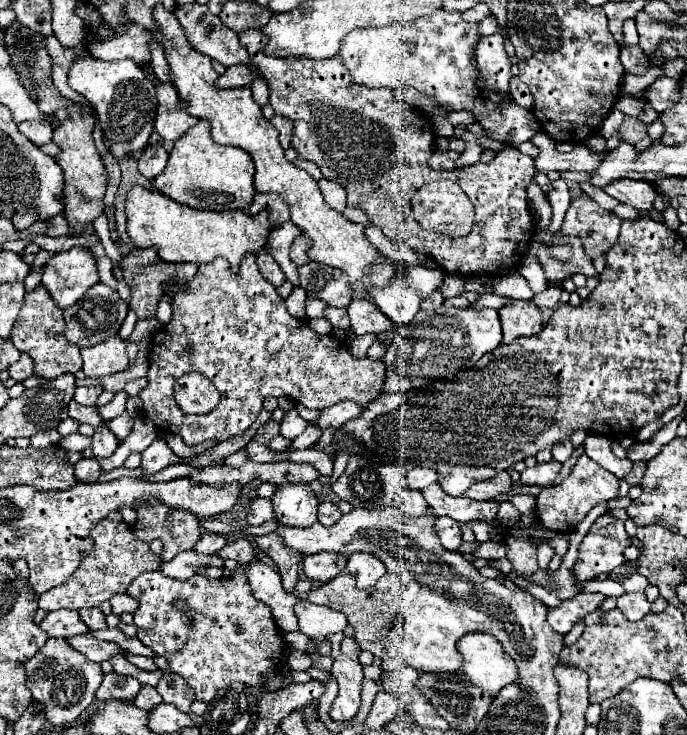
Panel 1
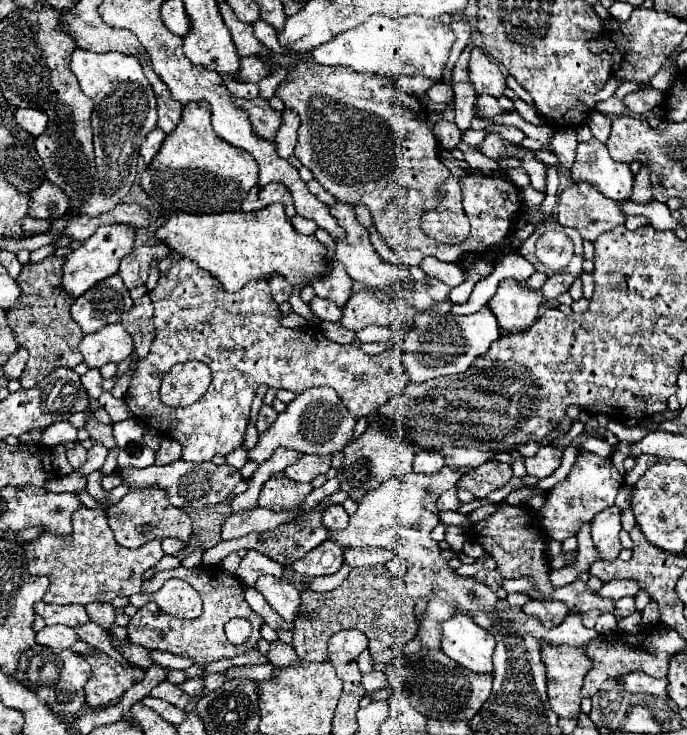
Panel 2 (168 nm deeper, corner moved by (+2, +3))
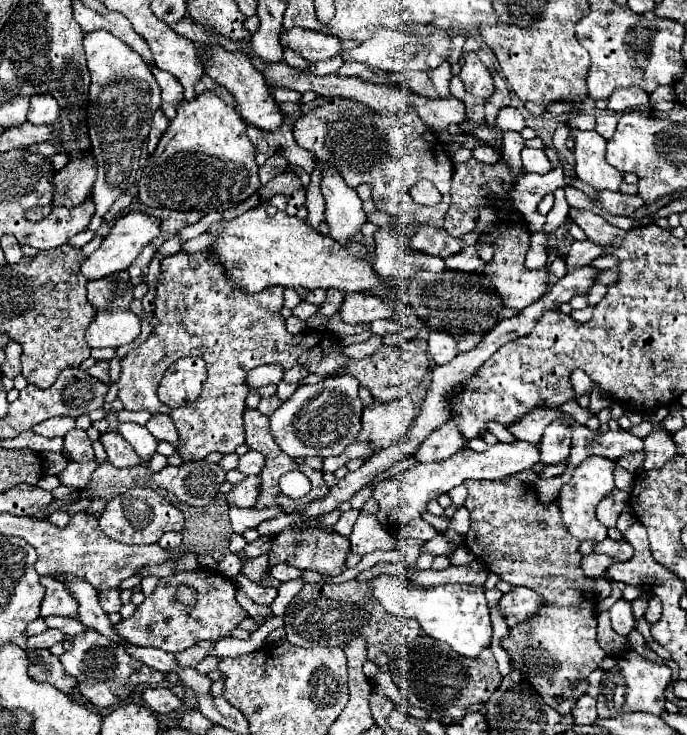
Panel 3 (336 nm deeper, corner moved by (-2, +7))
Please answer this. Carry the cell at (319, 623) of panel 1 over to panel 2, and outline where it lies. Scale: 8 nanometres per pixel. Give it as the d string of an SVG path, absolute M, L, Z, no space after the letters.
M262 575L256 581L256 589L284 621L296 621L302 611L302 601L300 591L292 583L286 583L274 575Z

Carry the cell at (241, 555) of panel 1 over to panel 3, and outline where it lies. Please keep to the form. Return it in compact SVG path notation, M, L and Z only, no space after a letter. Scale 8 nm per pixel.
M278 563L278 565L272 567L270 575L272 575L274 579L278 579L280 583L284 583L284 581L300 579L300 577L302 577L302 571L300 571L300 569L294 569L294 567L290 567L290 565L282 565L282 563Z

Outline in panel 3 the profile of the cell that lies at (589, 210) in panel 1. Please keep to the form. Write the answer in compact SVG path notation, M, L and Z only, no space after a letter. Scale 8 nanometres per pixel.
M600 191L600 199L596 199L594 205L602 207L612 215L632 215L636 209L644 207L644 201L640 195L624 195L620 191Z

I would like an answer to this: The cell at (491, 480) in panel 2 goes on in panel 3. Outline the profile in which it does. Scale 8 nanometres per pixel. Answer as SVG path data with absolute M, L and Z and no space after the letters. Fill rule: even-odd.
M512 479L510 483L502 481L464 481L468 489L468 497L464 501L464 507L470 511L470 529L464 535L464 545L470 549L476 557L480 557L492 573L496 573L502 581L510 585L522 585L532 591L536 591L542 597L542 611L530 617L528 621L518 623L508 631L506 637L502 637L500 645L506 649L510 657L510 667L518 669L524 673L526 681L530 681L532 689L558 713L566 715L574 709L574 701L578 701L580 695L586 693L588 687L588 675L600 667L602 659L606 653L596 641L596 623L598 623L598 613L594 605L594 579L586 577L584 571L580 569L582 553L578 551L580 541L574 539L568 529L562 525L560 509L558 503L540 503L536 489L532 485L526 485L522 481ZM528 647L542 647L548 661L556 663L546 665L544 669L538 667L534 661L528 667Z

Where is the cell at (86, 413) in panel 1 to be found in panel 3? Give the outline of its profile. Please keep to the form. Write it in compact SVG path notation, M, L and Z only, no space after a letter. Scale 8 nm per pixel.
M104 433L100 437L100 443L104 445L106 453L108 453L108 461L122 469L122 467L148 467L148 461L142 461L142 457L134 451L134 447L120 437L118 433Z

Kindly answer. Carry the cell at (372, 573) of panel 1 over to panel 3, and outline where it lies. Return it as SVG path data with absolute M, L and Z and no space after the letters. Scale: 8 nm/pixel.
M360 511L360 517L354 525L352 535L348 537L352 543L352 553L366 555L374 551L392 551L396 547L396 537L386 533L376 515Z

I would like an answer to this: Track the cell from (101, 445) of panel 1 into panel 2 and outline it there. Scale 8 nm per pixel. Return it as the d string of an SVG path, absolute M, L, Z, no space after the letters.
M94 443L94 445L92 445L92 449L88 451L86 465L82 465L80 473L82 473L82 475L88 475L90 471L94 471L94 469L100 469L100 467L104 465L104 459L106 459L106 455L108 455L106 447L104 447L104 445L100 445L100 443Z

